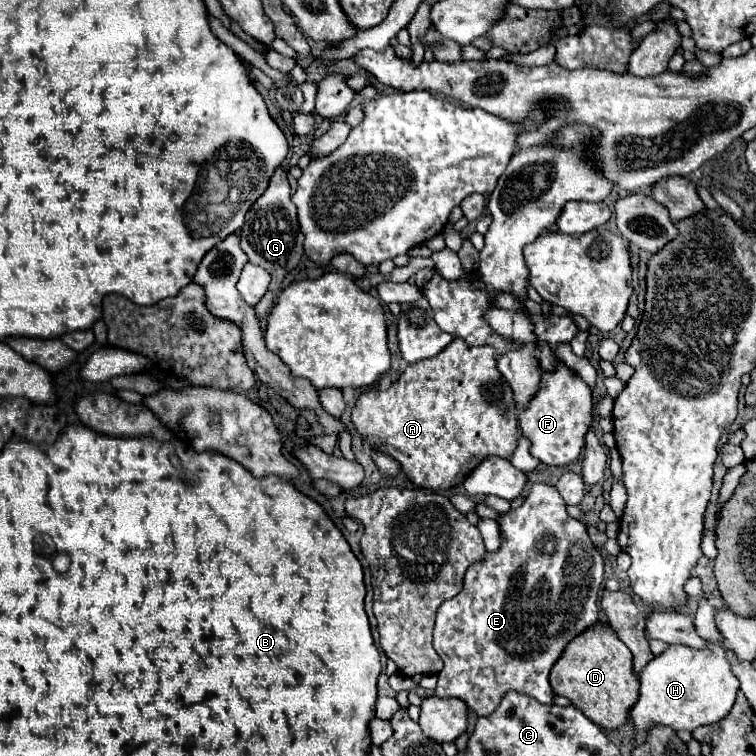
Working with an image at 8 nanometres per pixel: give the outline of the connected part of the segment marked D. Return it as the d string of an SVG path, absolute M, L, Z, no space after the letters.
M596 624L582 632L570 646L566 646L560 660L550 672L550 686L554 694L566 696L582 714L586 714L600 728L616 730L628 724L628 712L638 702L640 682L632 672L632 654L618 642L610 624Z

